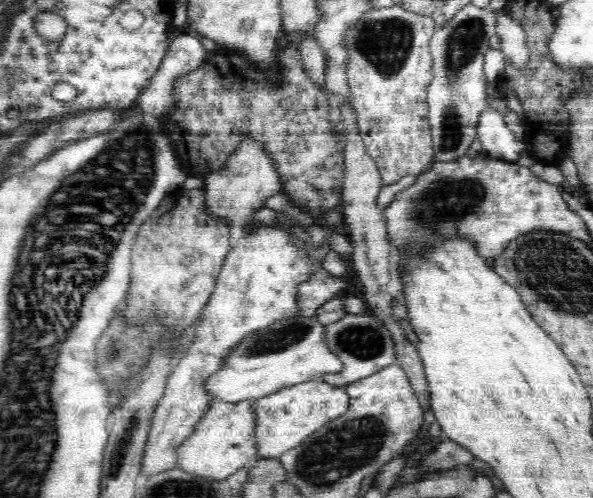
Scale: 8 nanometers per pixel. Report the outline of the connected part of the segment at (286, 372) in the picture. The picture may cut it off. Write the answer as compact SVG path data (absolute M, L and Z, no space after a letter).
M299 314L294 318L278 320L267 329L264 328L259 333L252 334L248 338L244 338L242 342L238 342L238 346L230 350L222 368L210 376L210 379L205 383L205 388L214 399L230 404L238 404L242 401L256 402L284 388L310 380L319 380L323 375L342 370L342 367L343 362L339 356L330 352L328 345L324 343L324 325L316 317Z

